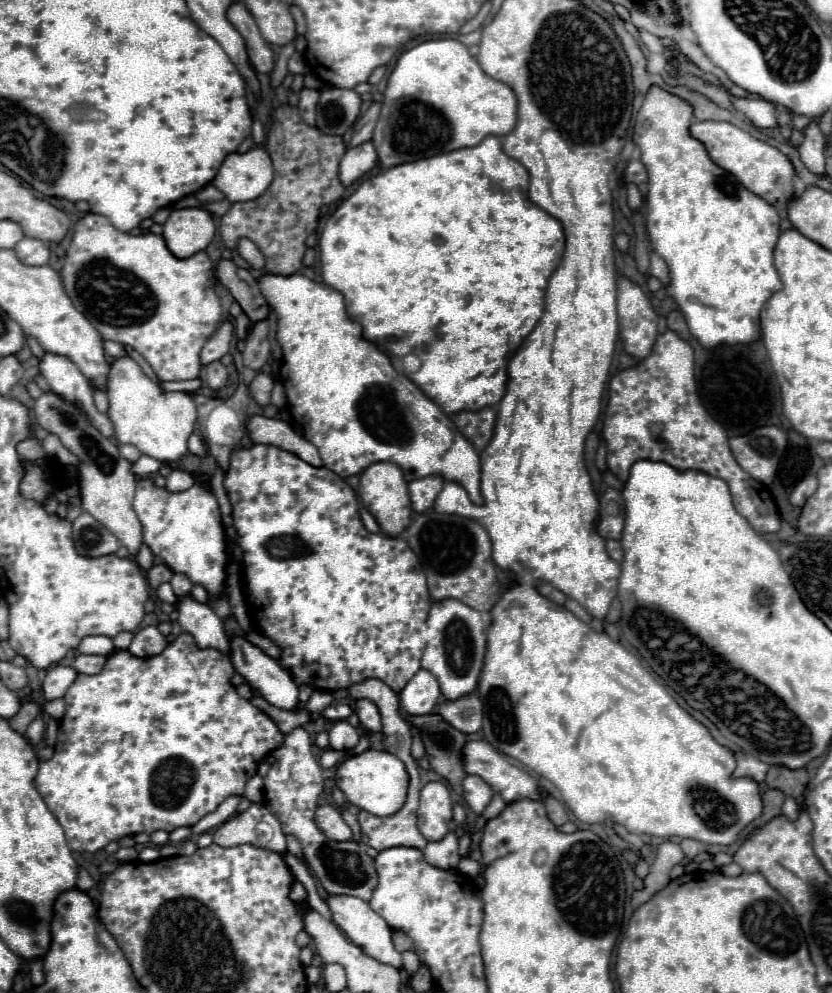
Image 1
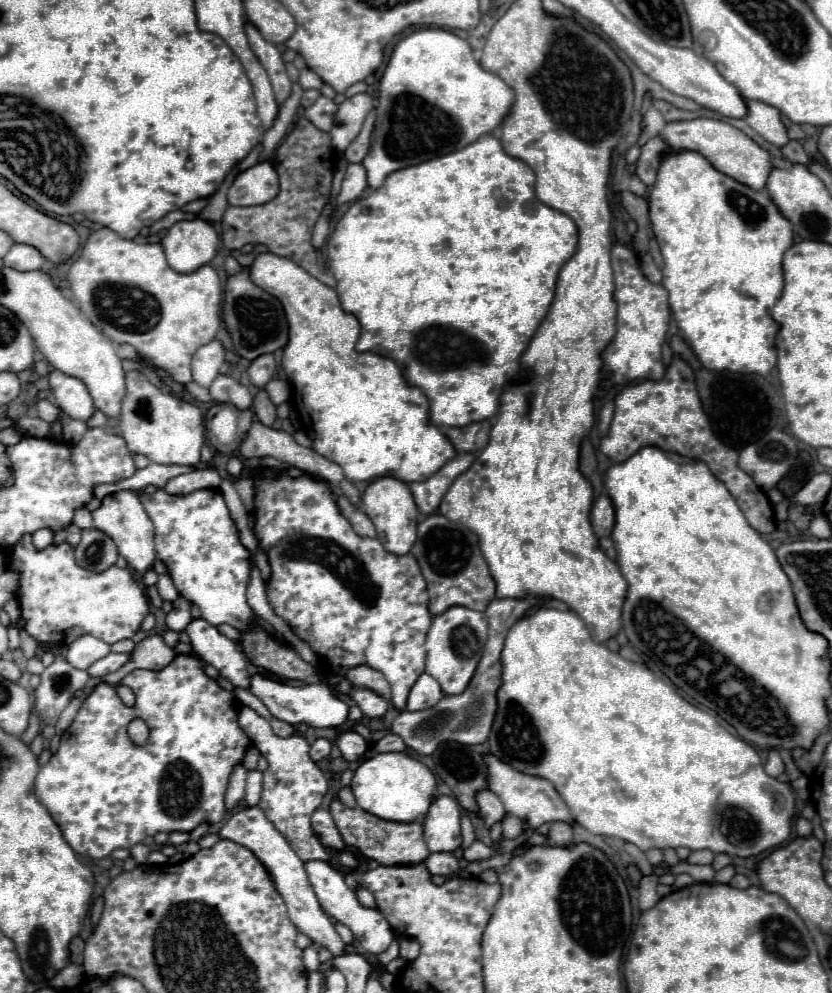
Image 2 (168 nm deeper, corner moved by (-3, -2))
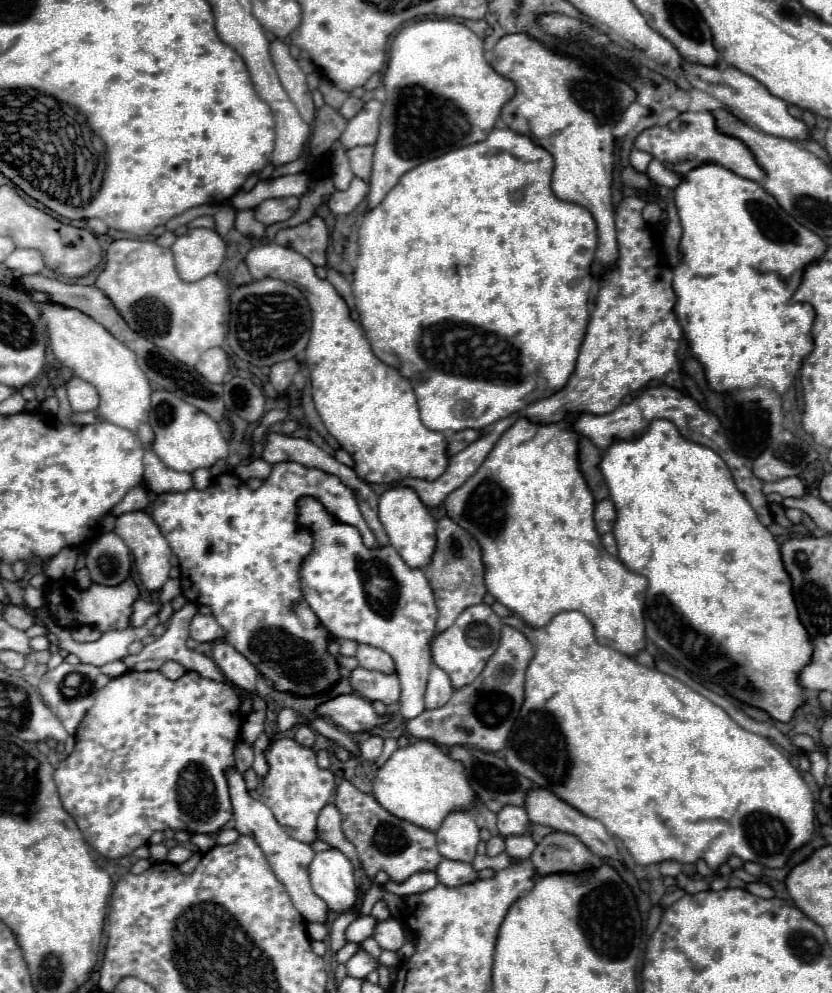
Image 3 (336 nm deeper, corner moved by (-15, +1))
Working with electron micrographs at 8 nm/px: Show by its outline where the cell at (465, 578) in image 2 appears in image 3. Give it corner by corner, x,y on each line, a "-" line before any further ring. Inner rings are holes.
448,517
438,521
436,535
438,535
438,543
436,543
436,553
432,557
432,563
422,569
434,591
434,599
436,599
436,607
438,607
438,621
436,621
434,637
438,633
446,631
466,607
482,603
482,599
486,595
484,565
480,561
480,545
472,539
472,535

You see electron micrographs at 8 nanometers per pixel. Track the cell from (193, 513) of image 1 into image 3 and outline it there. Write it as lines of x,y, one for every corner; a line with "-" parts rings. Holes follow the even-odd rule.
292,461
274,465
268,483
256,491
252,491
234,473
224,473
214,477
212,483
202,491
190,489
184,493
162,493
152,505
152,519
166,537
172,553
178,557
182,595
194,605
208,605
212,609
212,615
226,631
224,639
236,651
240,651
268,681
272,681
274,689
292,693
296,697
312,697
328,693
340,681
340,669
336,657
328,651
328,639
332,633
322,627
316,613
308,607
300,587
300,567
314,545
312,531
308,531
304,525
298,525
296,503
302,497
318,499
336,521
360,529
366,547
378,548
390,544
380,517
376,529
366,525
354,493
338,477

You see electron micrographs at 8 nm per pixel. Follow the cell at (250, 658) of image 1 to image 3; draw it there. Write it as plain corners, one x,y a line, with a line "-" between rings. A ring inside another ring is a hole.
356,693
352,695
340,695
332,701
326,701
324,705
318,707
320,715
328,715
334,719
334,723
350,733
358,731
372,731
380,727
382,723
390,721
390,715
378,715
370,701
358,697

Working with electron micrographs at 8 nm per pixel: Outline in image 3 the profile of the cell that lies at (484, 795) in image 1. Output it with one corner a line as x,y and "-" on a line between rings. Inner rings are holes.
504,807
498,813
498,831
502,837
508,835
530,835
530,819
524,807

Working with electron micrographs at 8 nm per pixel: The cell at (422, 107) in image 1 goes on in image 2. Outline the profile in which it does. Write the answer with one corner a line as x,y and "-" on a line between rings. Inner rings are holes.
426,28
402,38
396,44
380,80
376,130
372,132
370,152
362,162
368,172
370,188
380,188
384,178
400,168
456,152
470,142
476,142
482,134
492,132
500,126
500,122
504,122
508,110
512,110
512,98
514,94
510,86
506,86
496,74
482,70
482,66
472,56
470,44
460,36
440,28

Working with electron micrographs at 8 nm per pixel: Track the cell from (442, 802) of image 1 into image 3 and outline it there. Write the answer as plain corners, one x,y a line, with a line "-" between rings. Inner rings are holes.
454,811
436,831
436,839
438,851
444,859
472,863
476,857
476,845
480,841
480,829
470,813

